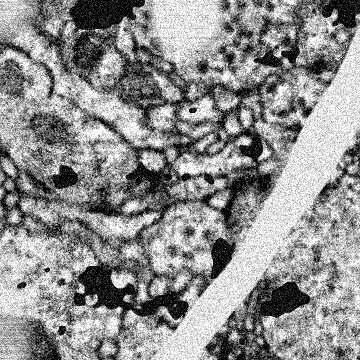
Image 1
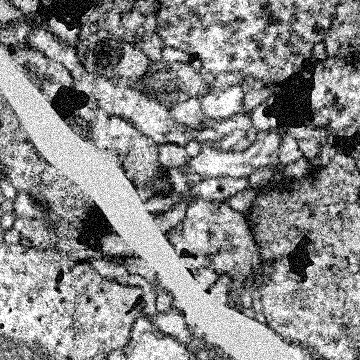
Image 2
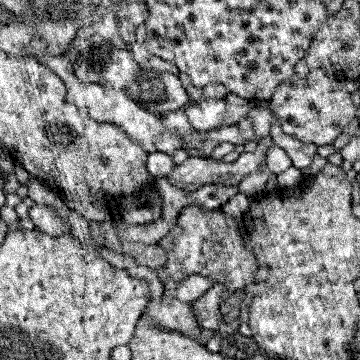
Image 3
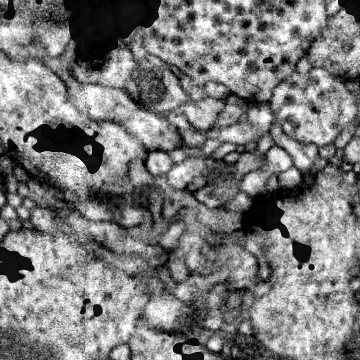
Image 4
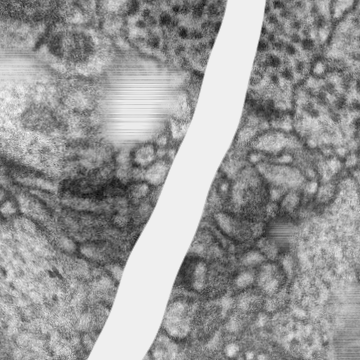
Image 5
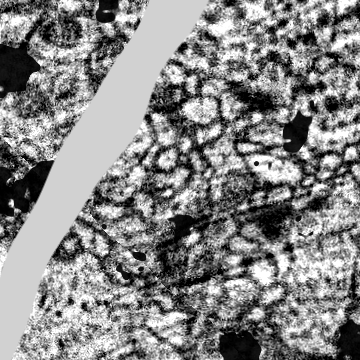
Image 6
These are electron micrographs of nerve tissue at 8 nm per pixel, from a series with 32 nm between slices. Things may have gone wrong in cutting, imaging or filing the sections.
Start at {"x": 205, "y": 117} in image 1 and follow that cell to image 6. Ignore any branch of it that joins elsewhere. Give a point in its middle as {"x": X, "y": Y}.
{"x": 198, "y": 111}

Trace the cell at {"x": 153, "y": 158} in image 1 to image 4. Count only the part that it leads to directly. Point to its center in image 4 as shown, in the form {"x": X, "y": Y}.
{"x": 159, "y": 164}

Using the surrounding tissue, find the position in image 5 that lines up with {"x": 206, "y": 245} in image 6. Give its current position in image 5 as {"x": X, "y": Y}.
{"x": 226, "y": 260}

